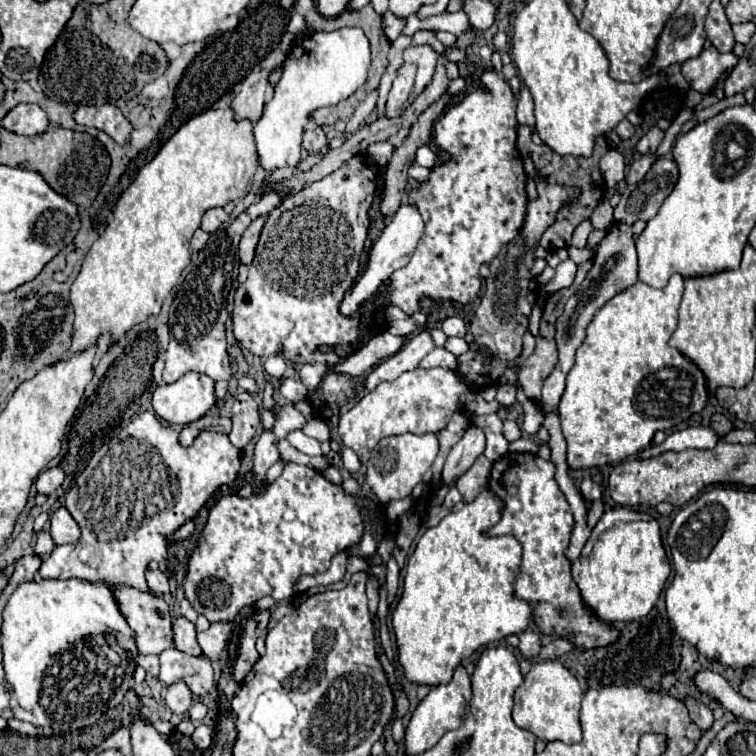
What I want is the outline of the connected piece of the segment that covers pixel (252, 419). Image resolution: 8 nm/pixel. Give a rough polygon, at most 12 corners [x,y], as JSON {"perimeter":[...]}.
{"perimeter":[[250,393],[232,405],[236,449],[244,449],[260,427],[260,413]]}

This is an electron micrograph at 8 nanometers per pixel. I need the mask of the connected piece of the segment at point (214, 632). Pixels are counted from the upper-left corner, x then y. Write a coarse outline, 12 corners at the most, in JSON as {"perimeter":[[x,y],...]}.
{"perimeter":[[212,623],[198,633],[202,653],[218,661],[232,623]]}

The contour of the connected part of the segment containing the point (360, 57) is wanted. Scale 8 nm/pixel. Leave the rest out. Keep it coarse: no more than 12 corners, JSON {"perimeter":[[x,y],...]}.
{"perimeter":[[344,27],[294,43],[254,125],[266,173],[296,167],[314,109],[364,85],[370,47]]}

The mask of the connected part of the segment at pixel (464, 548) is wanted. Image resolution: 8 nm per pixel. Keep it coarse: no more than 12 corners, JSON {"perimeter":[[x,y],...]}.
{"perimeter":[[490,489],[428,529],[392,611],[412,683],[528,627]]}

